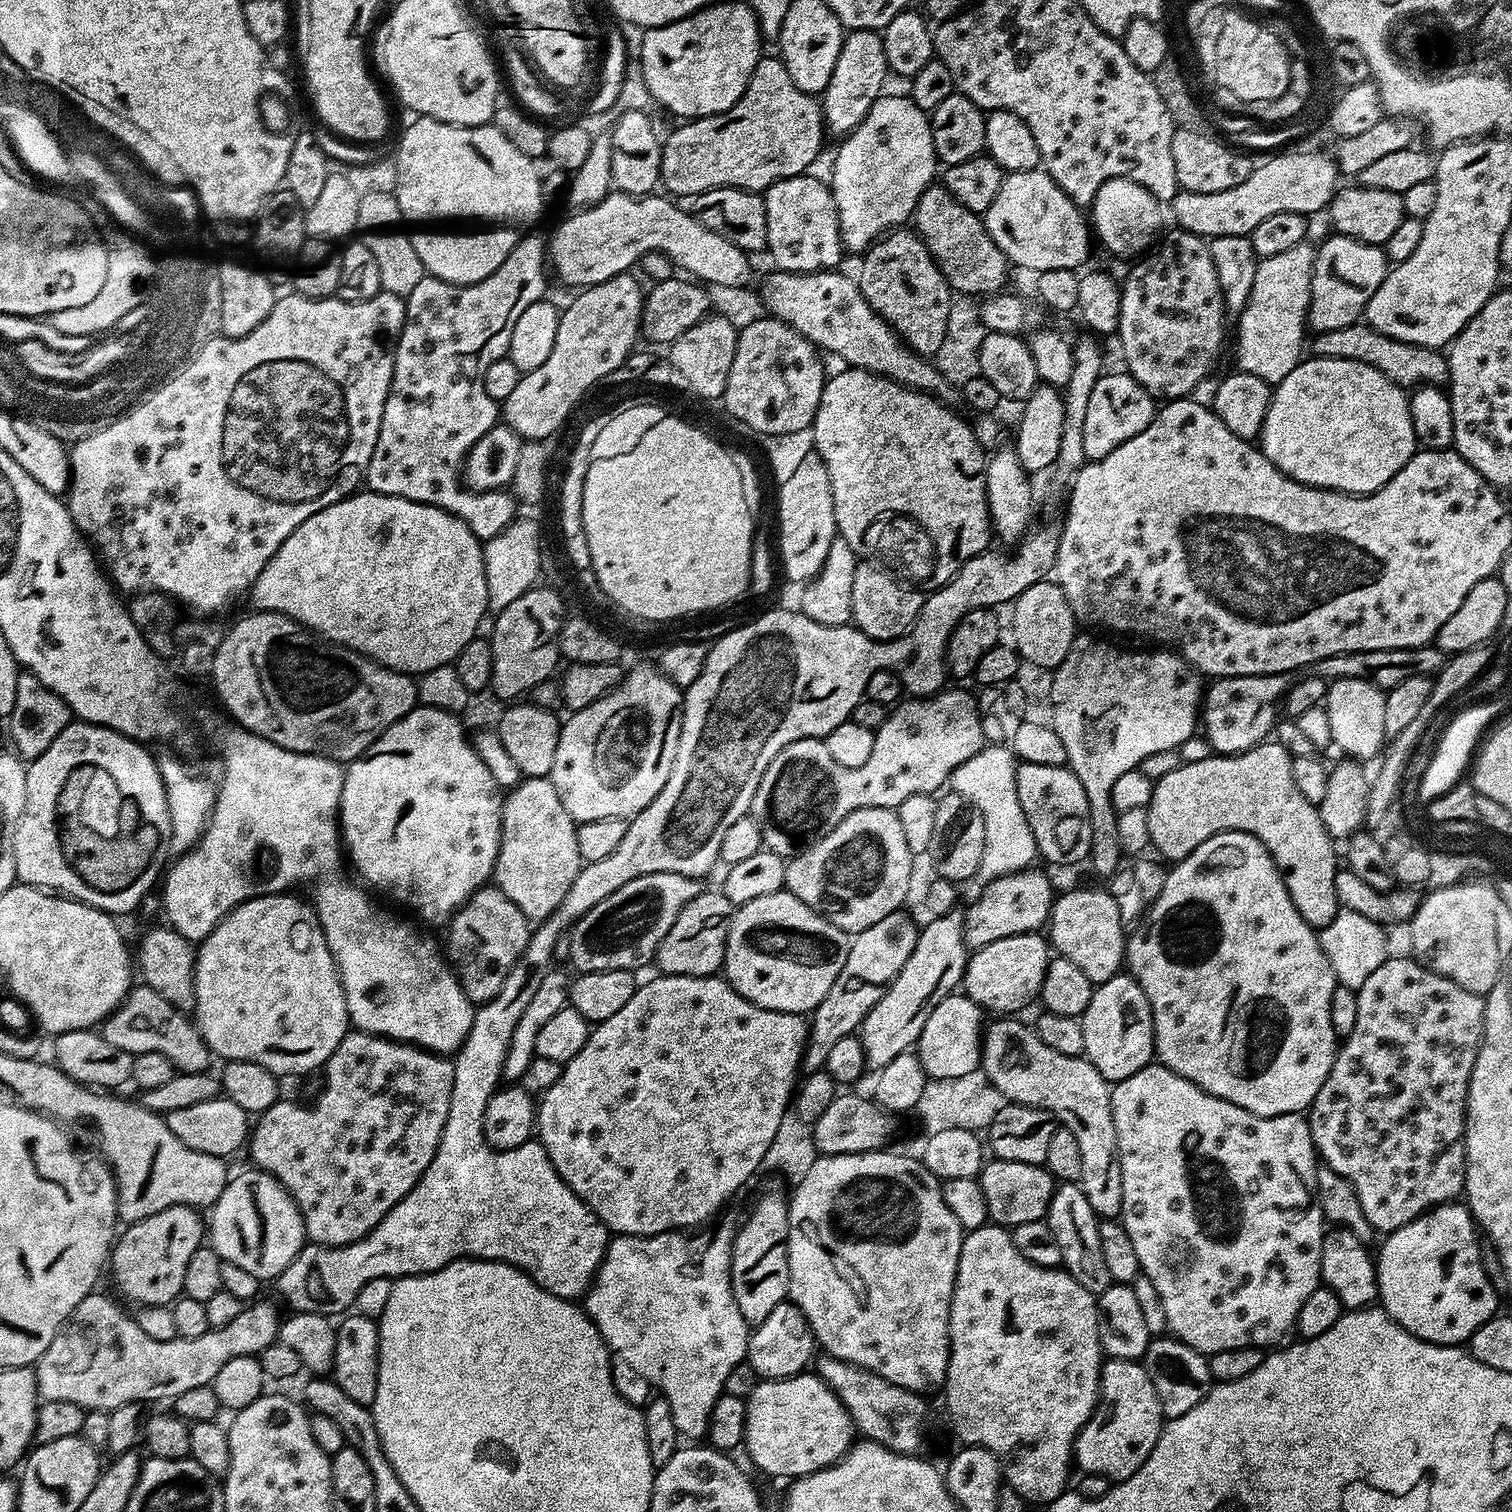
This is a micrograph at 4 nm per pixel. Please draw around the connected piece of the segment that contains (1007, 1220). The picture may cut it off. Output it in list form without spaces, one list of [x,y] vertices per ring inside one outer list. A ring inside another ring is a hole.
[[[1001,1160],[991,1161],[982,1179],[986,1192],[988,1215],[997,1225],[1007,1226],[1014,1222],[1042,1220],[1051,1211],[1055,1196],[1060,1192],[1062,1182],[1054,1170],[1039,1160]]]

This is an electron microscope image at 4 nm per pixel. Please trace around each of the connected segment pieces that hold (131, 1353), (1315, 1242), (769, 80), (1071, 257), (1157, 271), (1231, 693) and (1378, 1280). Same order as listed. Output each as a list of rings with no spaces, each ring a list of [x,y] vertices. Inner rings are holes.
[[[93,1290],[89,1296],[82,1298],[82,1302],[78,1302],[68,1321],[58,1330],[54,1342],[46,1346],[42,1358],[36,1361],[36,1390],[41,1401],[74,1402],[86,1410],[111,1410],[144,1400],[172,1402],[178,1394],[186,1394],[186,1390],[211,1385],[214,1374],[218,1374],[218,1370],[222,1370],[230,1358],[256,1356],[277,1343],[281,1319],[281,1313],[276,1313],[275,1306],[260,1298],[251,1306],[244,1307],[242,1314],[238,1314],[238,1318],[233,1318],[226,1326],[209,1328],[206,1334],[198,1338],[177,1336],[175,1340],[158,1342],[150,1338],[150,1334],[138,1326],[136,1319],[129,1313],[127,1316],[110,1297],[103,1296],[100,1290]]]
[[[1155,1062],[1144,1064],[1134,1074],[1115,1081],[1108,1093],[1110,1114],[1114,1122],[1114,1138],[1118,1166],[1122,1170],[1122,1210],[1119,1225],[1138,1254],[1143,1279],[1154,1286],[1166,1310],[1168,1331],[1175,1343],[1184,1344],[1201,1354],[1238,1346],[1254,1346],[1261,1350],[1279,1348],[1297,1335],[1296,1323],[1302,1301],[1314,1286],[1321,1283],[1320,1226],[1322,1209],[1314,1190],[1312,1154],[1314,1145],[1307,1119],[1300,1112],[1251,1112],[1229,1100],[1218,1098],[1202,1086],[1190,1082],[1182,1074]]]
[[[768,54],[761,55],[758,66],[754,66],[754,74],[750,74],[750,82],[742,98],[738,98],[738,102],[734,102],[730,110],[719,112],[716,116],[692,118],[681,124],[684,124],[681,128],[676,128],[668,137],[663,137],[660,150],[660,184],[665,193],[676,198],[695,198],[706,190],[719,188],[741,188],[747,192],[763,194],[769,186],[782,178],[805,175],[811,169],[808,167],[819,158],[820,147],[824,144],[824,136],[826,137],[821,101],[798,90],[790,74],[786,74],[783,62],[775,55]]]
[[[1043,170],[1034,172],[1010,172],[1000,184],[998,194],[994,194],[994,202],[982,214],[982,219],[990,238],[1002,250],[1009,265],[1029,268],[1032,274],[1039,274],[1046,270],[1079,269],[1079,264],[1088,260],[1088,251],[1094,245],[1094,236],[1090,231],[1089,221],[1082,213],[1081,205],[1074,203],[1067,194]]]
[[[1165,231],[1155,247],[1135,261],[1137,264],[1122,280],[1120,290],[1118,341],[1128,363],[1127,375],[1133,376],[1160,402],[1179,400],[1195,393],[1192,391],[1211,374],[1224,344],[1224,295],[1205,237],[1196,236],[1193,232],[1175,231]]]
[[[1285,673],[1269,676],[1222,676],[1211,681],[1202,696],[1202,732],[1213,753],[1233,756],[1255,744],[1265,743],[1276,724],[1276,707],[1281,707],[1290,680]]]
[[[1453,1194],[1451,1196],[1439,1196],[1419,1208],[1411,1212],[1408,1216],[1404,1216],[1396,1224],[1387,1225],[1383,1229],[1384,1232],[1380,1236],[1380,1241],[1377,1242],[1376,1248],[1371,1249],[1372,1253],[1372,1290],[1375,1299],[1378,1301],[1381,1309],[1395,1323],[1403,1326],[1410,1334],[1414,1334],[1420,1340],[1425,1340],[1431,1344],[1446,1344],[1449,1346],[1460,1346],[1467,1341],[1468,1335],[1474,1331],[1482,1322],[1486,1322],[1486,1318],[1490,1318],[1501,1307],[1500,1296],[1502,1297],[1501,1289],[1498,1287],[1498,1282],[1490,1278],[1490,1273],[1486,1270],[1486,1262],[1482,1262],[1482,1254],[1478,1254],[1478,1246],[1476,1245],[1476,1230],[1477,1225],[1474,1221],[1474,1212],[1470,1207],[1469,1201],[1463,1195]]]

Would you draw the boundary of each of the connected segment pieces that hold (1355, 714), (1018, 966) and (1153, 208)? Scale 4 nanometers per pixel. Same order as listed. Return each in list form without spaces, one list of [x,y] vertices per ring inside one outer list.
[[[1342,678],[1331,681],[1328,685],[1328,693],[1323,701],[1326,710],[1326,718],[1330,718],[1330,734],[1333,745],[1344,751],[1345,757],[1357,762],[1375,761],[1383,753],[1386,745],[1386,692],[1385,689],[1374,686],[1370,682],[1362,682],[1362,678]]]
[[[1015,936],[994,938],[990,942],[971,945],[962,962],[958,981],[959,995],[970,998],[970,1002],[978,1002],[992,1014],[1018,1007],[1035,990],[1041,967],[1040,942],[1031,936]]]
[[[1128,177],[1108,179],[1099,187],[1090,205],[1090,222],[1097,241],[1116,256],[1137,257],[1145,253],[1157,239],[1162,226],[1161,201],[1140,183]]]

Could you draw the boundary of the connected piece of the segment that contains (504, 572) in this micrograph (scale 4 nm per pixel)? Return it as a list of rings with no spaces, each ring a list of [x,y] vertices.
[[[513,519],[504,531],[483,545],[488,607],[492,610],[510,606],[514,598],[522,598],[541,579],[540,528],[532,520],[520,519]]]

